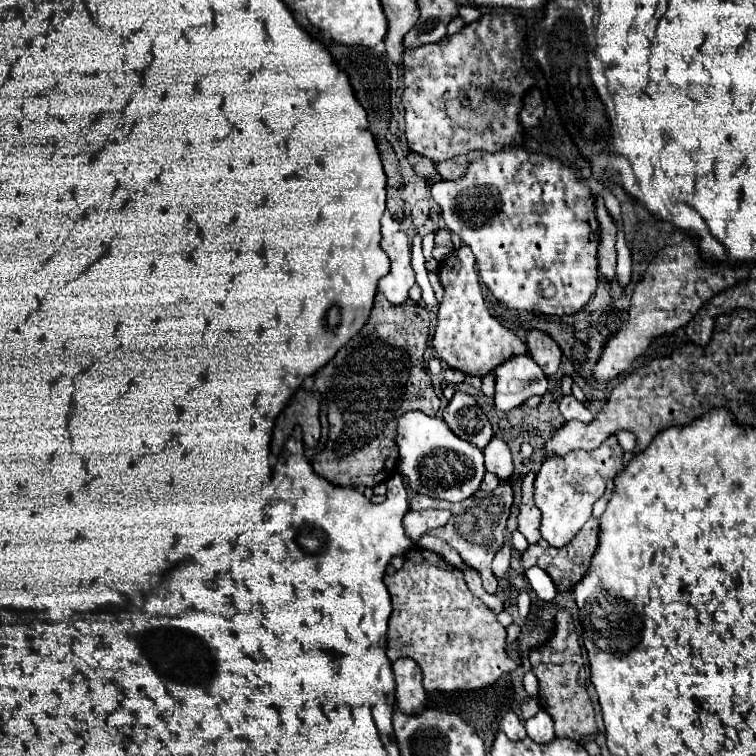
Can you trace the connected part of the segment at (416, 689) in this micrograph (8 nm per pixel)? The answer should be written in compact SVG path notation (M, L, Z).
M404 657L392 663L396 677L396 703L402 713L420 713L426 703L426 691L422 687L422 671L420 667Z

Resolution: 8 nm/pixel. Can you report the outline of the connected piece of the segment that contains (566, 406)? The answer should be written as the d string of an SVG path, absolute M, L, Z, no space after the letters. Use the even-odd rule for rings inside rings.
M566 395L562 401L560 401L560 413L564 415L564 419L578 419L578 421L584 421L584 423L590 423L594 417L592 413L588 411L586 405L582 405L574 395Z

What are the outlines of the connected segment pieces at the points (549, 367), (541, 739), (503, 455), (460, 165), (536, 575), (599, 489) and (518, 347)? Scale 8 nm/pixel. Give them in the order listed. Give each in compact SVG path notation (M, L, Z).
M530 331L526 343L528 343L528 353L542 367L542 371L546 375L554 375L562 359L560 347L542 331Z
M542 709L532 719L528 719L524 725L526 725L528 737L534 743L546 745L546 743L550 743L556 737L554 729L552 729L552 717L548 717L548 713L544 713Z
M492 437L492 441L484 447L484 465L486 471L500 477L500 481L512 477L512 455L502 439Z
M462 155L462 157L454 157L450 161L444 161L444 163L436 163L438 167L438 173L444 177L444 179L458 179L466 173L466 167L468 167L468 157Z
M540 567L526 569L524 577L526 577L526 581L530 583L530 587L534 589L534 593L536 593L542 601L552 601L552 599L556 597L556 585L554 585L554 581L552 581Z
M608 437L598 449L592 451L570 451L564 457L548 457L540 471L536 473L536 481L534 481L534 503L540 509L540 535L544 541L548 541L552 547L562 547L566 545L576 533L578 529L590 519L592 513L592 505L604 495L606 491L606 481L610 481L622 467L622 447L618 445L616 437Z
M462 245L440 263L440 281L444 287L444 299L436 315L432 347L448 367L468 375L484 377L492 373L498 365L508 361L512 355L526 353L526 345L490 315L482 297L480 279L474 265L474 253L470 251L470 247Z

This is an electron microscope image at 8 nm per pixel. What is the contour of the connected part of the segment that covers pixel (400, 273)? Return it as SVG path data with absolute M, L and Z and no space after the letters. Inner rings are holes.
M398 231L392 237L382 239L382 249L390 257L390 273L378 281L378 289L390 303L404 303L410 287L416 283L414 269L410 265L410 239L406 233Z

